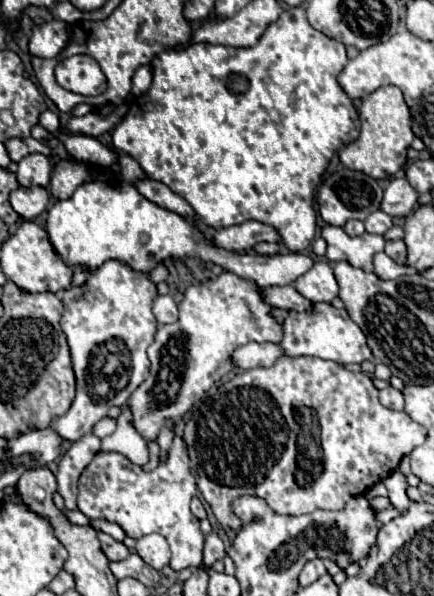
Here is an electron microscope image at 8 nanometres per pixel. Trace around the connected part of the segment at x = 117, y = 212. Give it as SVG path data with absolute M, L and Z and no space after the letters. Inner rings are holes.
M87 182L69 200L55 202L47 216L47 234L57 256L71 268L95 272L107 260L119 260L135 272L151 272L167 258L199 258L205 264L219 264L223 270L255 280L259 286L287 286L311 270L313 262L303 254L239 254L215 246L203 232L175 212L167 212L143 198L131 184Z

